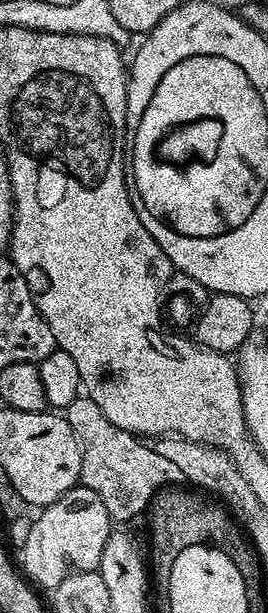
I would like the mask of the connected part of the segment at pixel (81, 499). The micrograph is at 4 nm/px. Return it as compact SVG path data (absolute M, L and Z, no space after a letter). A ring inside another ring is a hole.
M82 484L74 486L36 514L39 515L34 515L29 540L25 540L21 548L21 570L40 591L54 592L65 576L99 569L101 552L105 552L105 540L109 540L113 520L97 492Z

